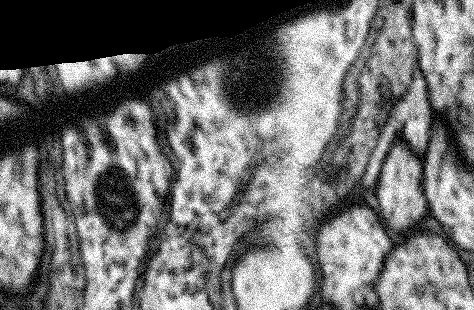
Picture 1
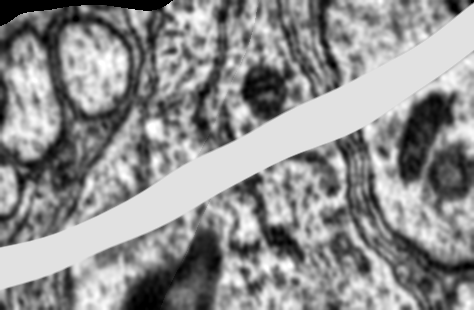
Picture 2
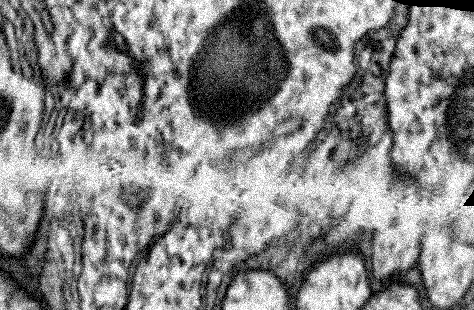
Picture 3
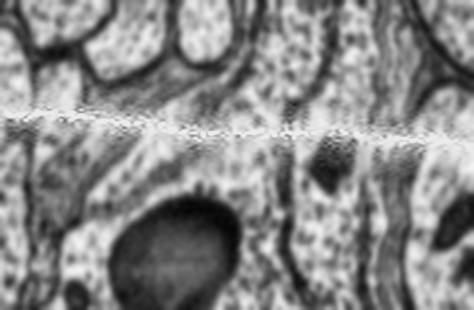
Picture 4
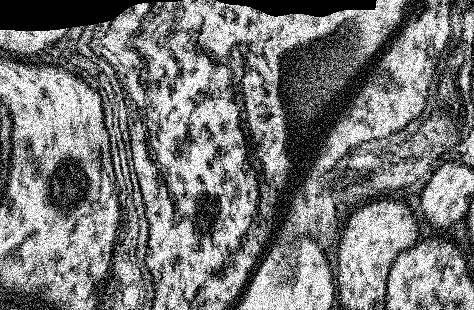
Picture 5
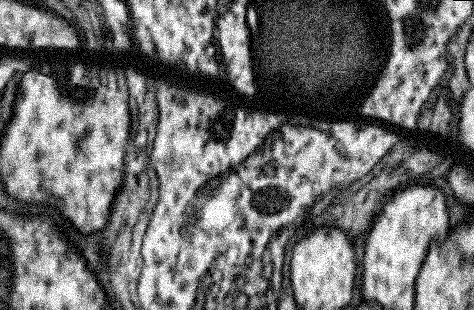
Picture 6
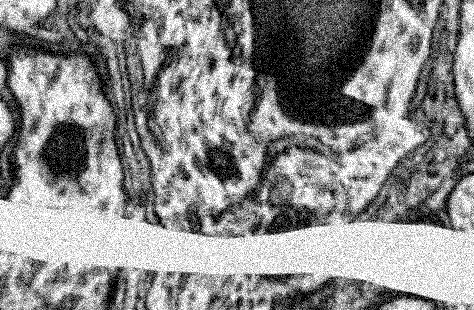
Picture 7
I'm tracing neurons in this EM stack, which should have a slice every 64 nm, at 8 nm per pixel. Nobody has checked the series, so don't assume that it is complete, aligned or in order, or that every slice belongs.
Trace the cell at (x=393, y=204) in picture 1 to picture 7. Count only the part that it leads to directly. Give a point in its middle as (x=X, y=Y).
(x=472, y=208)

